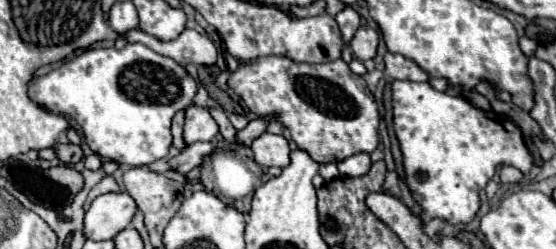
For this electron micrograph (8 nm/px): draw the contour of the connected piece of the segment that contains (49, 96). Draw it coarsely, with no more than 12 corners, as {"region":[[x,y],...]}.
{"region":[[134,42],[84,50],[28,94],[94,154],[148,166],[196,82]]}

